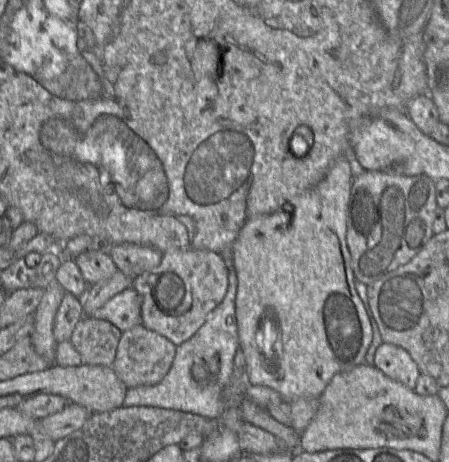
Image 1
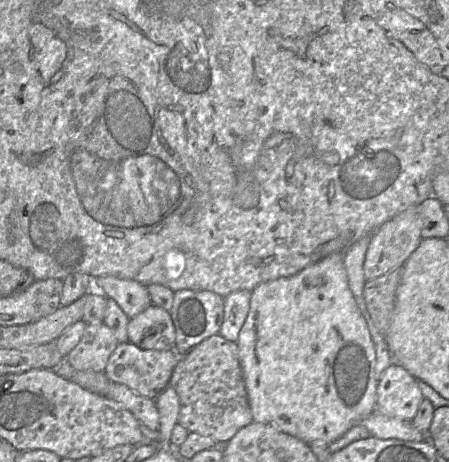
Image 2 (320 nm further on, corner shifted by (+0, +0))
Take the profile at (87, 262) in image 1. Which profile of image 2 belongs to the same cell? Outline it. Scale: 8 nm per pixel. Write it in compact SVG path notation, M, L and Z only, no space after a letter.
M102 276L96 279L94 289L113 299L130 319L152 304L147 286L135 280Z

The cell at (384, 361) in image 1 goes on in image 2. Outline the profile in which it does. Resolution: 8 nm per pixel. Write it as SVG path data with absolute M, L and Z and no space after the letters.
M393 362L378 381L375 411L387 417L412 421L423 399L417 379Z

